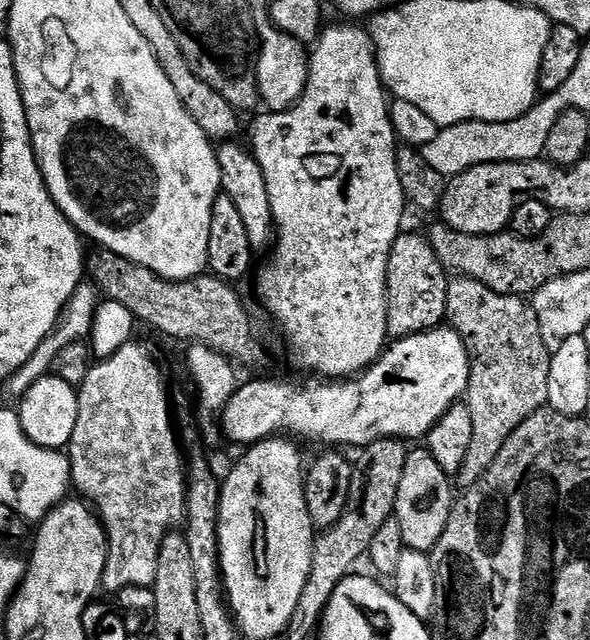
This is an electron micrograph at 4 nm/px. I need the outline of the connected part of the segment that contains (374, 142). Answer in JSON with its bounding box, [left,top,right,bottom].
[249,22,408,380]

